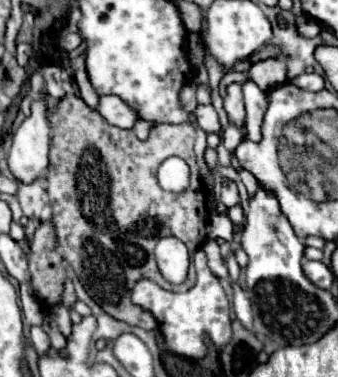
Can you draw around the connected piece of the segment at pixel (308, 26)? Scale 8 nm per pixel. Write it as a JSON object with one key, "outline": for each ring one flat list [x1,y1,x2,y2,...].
{"outline":[[298,20,296,30,298,30,298,34,302,34,306,38,312,38,322,30,322,26,318,22,314,22,314,20]]}

